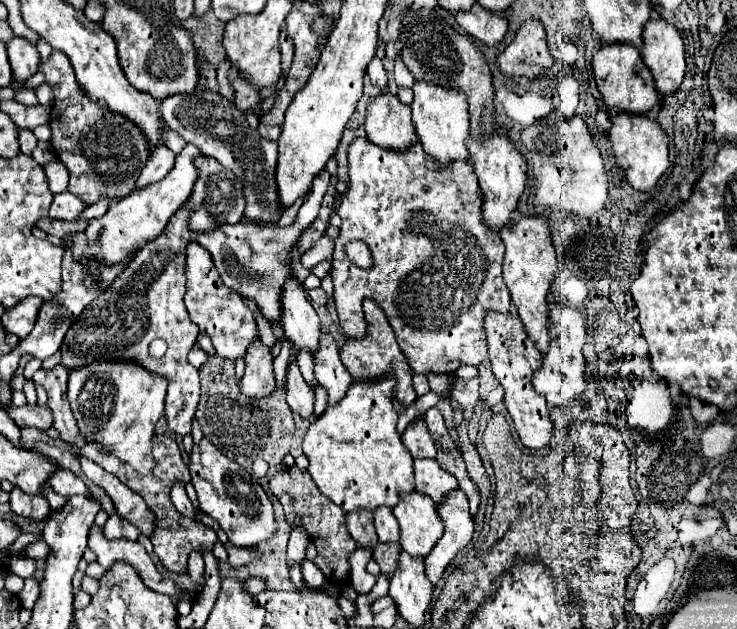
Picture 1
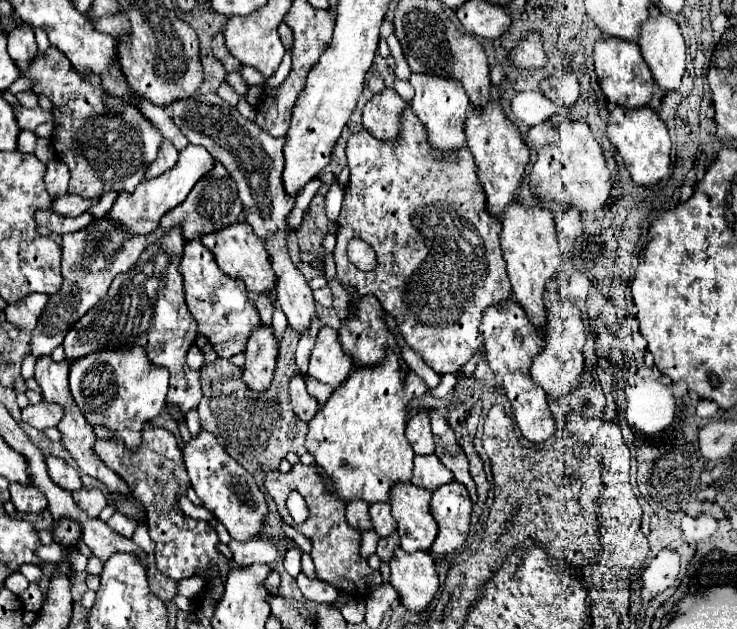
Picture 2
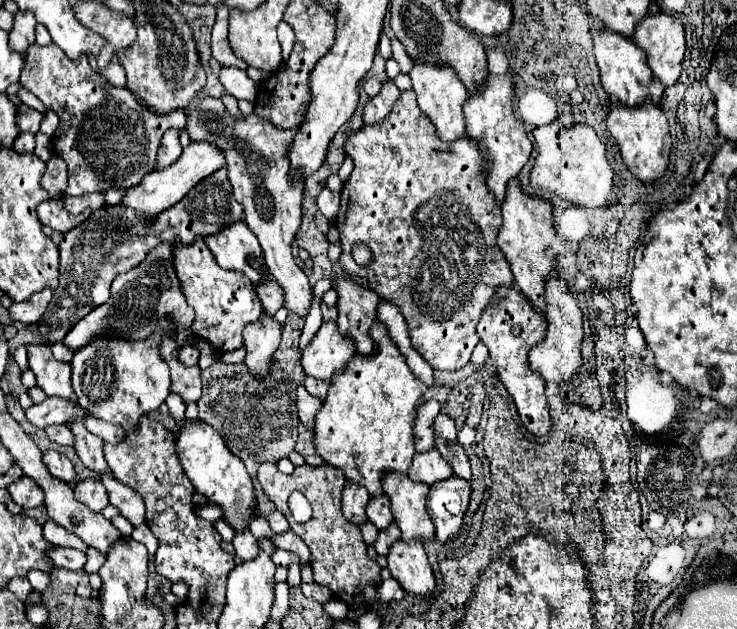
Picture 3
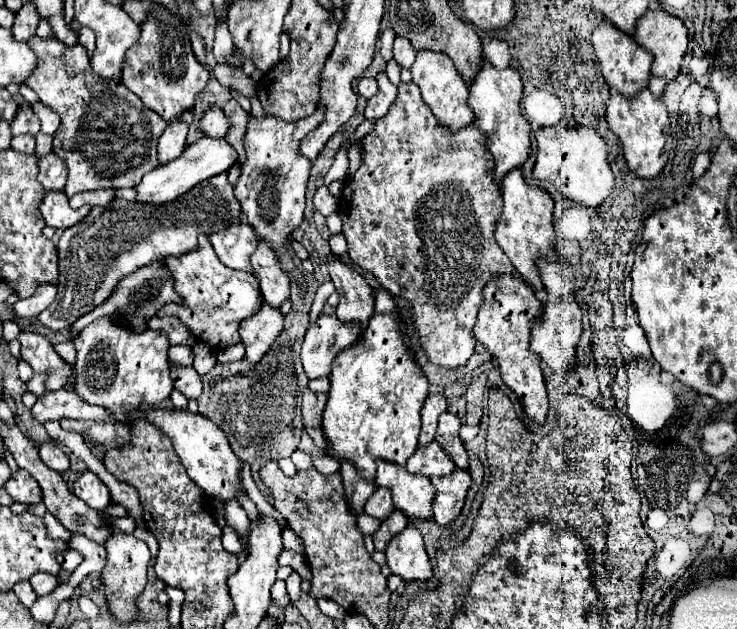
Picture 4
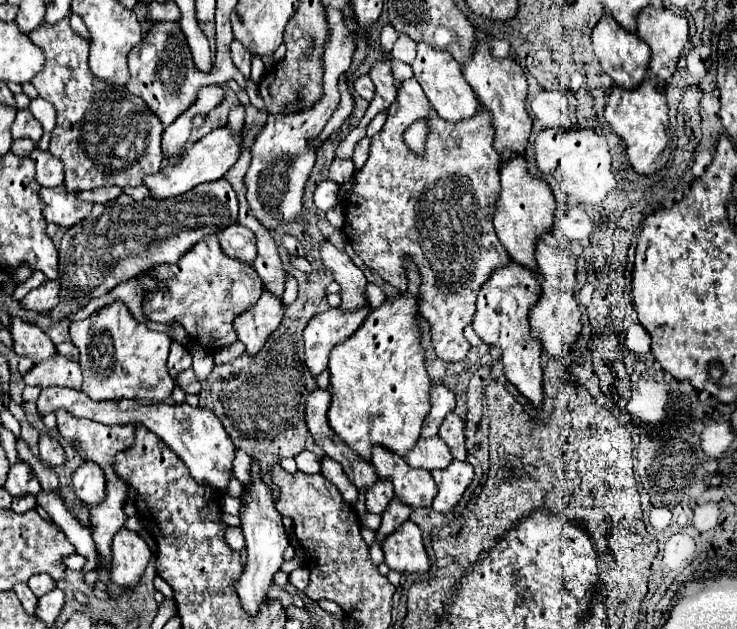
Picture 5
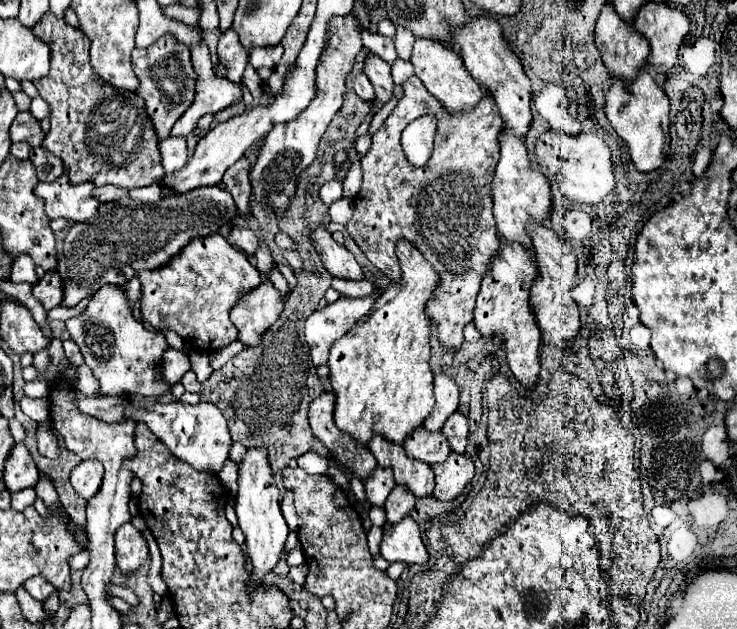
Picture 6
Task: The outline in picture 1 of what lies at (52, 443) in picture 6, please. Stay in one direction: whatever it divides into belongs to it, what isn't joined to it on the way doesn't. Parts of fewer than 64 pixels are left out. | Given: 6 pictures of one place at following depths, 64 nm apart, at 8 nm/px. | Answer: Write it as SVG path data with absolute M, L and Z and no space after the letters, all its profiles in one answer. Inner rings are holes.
M56 470L56 474L50 480L50 486L56 494L60 496L74 496L74 494L82 494L82 496L90 496L90 490L86 488L86 484L74 476L70 470Z

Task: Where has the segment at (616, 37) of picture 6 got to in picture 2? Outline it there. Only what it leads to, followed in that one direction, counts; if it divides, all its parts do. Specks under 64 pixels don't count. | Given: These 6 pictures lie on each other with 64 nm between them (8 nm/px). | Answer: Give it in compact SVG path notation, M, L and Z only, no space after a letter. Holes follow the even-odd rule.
M616 38L600 40L594 46L594 70L598 76L598 86L606 96L610 106L624 106L624 108L644 108L650 104L654 94L654 78L650 68L646 66L638 44L624 42Z

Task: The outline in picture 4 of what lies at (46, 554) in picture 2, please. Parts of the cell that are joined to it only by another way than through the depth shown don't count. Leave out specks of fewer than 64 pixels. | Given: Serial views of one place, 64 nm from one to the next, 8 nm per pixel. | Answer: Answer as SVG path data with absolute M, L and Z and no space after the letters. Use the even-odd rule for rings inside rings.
M68 548L68 552L60 552L60 554L58 554L58 560L60 560L60 566L62 566L64 570L74 572L74 570L76 570L76 568L82 564L84 556L82 556L78 550Z

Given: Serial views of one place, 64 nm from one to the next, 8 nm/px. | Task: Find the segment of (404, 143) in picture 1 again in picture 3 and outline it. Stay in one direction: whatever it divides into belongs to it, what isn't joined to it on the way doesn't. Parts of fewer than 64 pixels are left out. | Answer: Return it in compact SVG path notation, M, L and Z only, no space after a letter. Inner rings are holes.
M384 82L378 96L370 98L364 106L364 124L380 124L392 110L394 102L400 98L400 90L392 82Z

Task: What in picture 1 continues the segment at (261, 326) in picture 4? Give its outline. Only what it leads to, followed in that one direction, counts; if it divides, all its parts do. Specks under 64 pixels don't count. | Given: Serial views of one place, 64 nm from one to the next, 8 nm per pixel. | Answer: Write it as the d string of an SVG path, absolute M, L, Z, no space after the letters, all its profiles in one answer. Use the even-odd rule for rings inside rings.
M256 338L248 348L244 362L246 362L246 372L244 372L244 378L240 382L242 394L248 398L270 396L276 390L270 348L262 346L260 340Z

